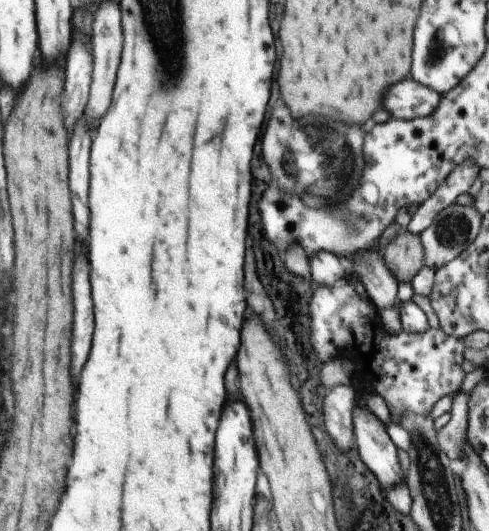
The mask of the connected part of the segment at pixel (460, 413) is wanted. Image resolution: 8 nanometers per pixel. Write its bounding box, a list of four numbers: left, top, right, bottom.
[436,392,469,460]

